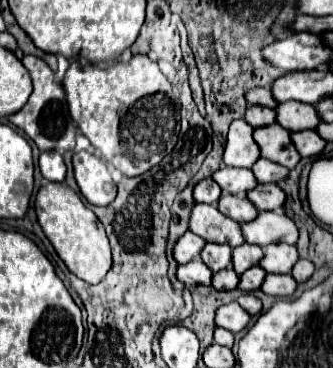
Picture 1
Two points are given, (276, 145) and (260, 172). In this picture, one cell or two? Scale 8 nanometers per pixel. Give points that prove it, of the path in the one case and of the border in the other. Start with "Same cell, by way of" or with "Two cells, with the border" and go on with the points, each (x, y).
Two cells, with the border (261, 158), (267, 158), (271, 161), (276, 161), (278, 164), (284, 165), (286, 168), (289, 168), (290, 170)

